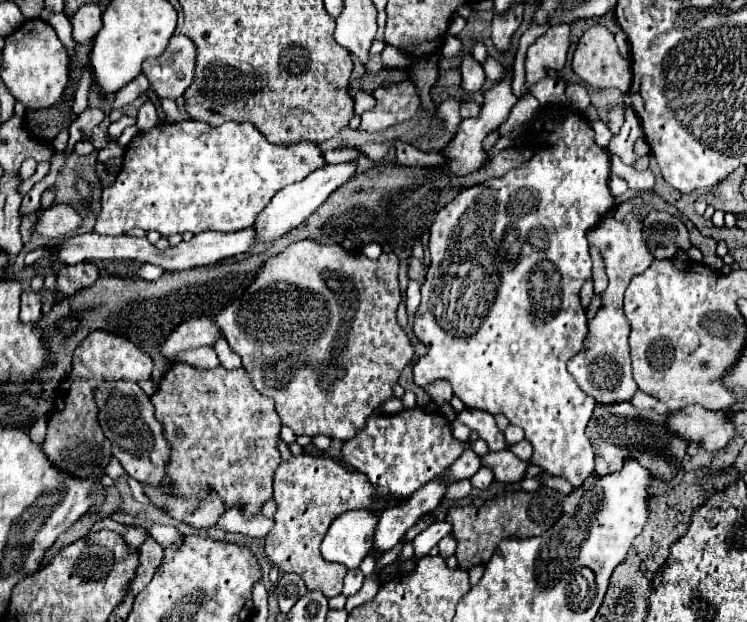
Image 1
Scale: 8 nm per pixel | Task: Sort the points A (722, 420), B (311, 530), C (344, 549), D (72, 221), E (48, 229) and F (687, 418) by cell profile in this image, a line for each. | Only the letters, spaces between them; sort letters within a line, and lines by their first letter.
A F
B
C
D E

